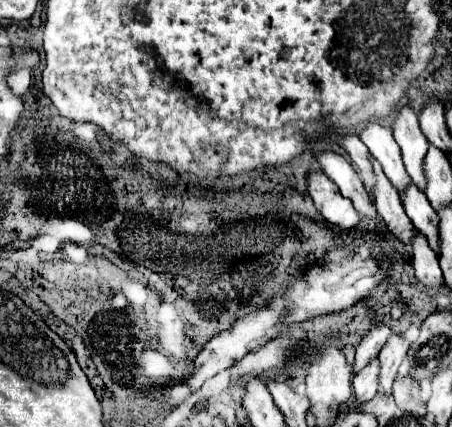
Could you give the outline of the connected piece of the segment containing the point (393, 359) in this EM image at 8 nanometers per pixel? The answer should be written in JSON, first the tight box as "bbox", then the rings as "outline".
{"bbox":[378,335,408,395],"outline":[[[392,335],[388,339],[388,343],[382,347],[378,361],[380,361],[380,373],[378,373],[378,383],[380,383],[380,391],[384,395],[392,393],[392,383],[396,379],[398,367],[402,363],[402,359],[406,357],[408,351],[408,343],[404,343],[404,339],[400,335]]]}

